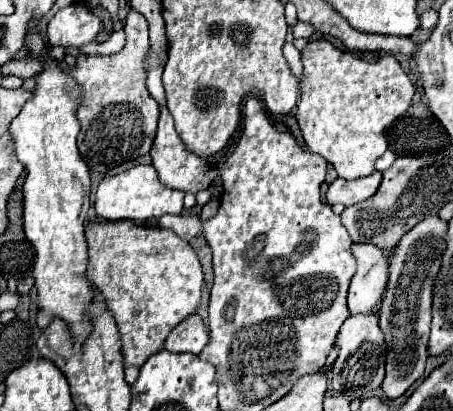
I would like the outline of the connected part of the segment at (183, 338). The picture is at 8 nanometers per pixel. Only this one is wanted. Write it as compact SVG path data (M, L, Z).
M198 314L188 316L184 322L180 322L170 336L164 342L164 348L168 352L192 352L200 354L210 340L210 334Z

